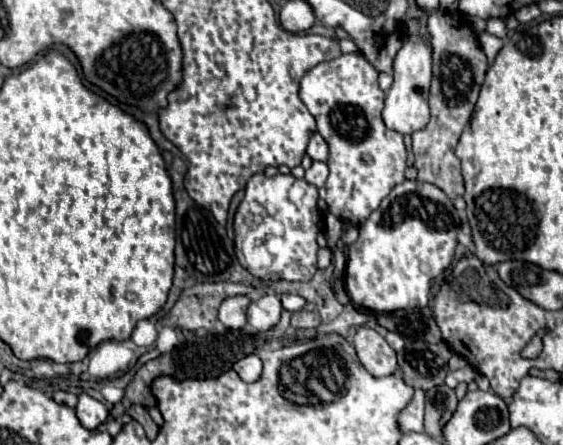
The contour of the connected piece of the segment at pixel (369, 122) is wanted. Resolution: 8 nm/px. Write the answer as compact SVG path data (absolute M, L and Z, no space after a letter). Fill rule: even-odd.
M341 54L339 58L333 58L329 62L321 62L313 66L299 84L299 98L311 112L311 116L317 122L317 132L325 138L329 146L329 178L325 184L323 200L329 206L329 212L337 216L341 222L361 226L373 210L381 204L381 200L391 192L393 186L401 184L405 180L403 172L407 168L407 150L403 144L403 136L389 130L383 124L381 110L383 110L383 100L385 92L377 84L379 72L359 54Z

